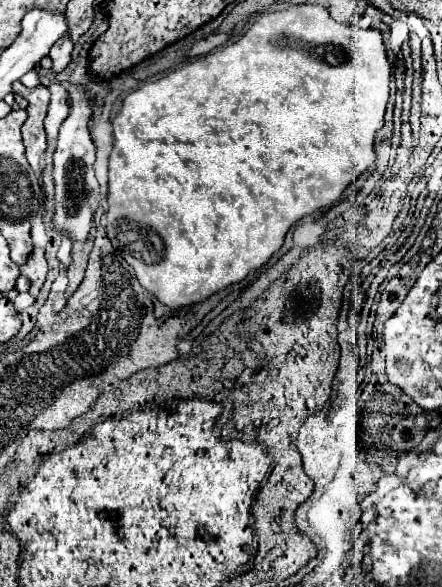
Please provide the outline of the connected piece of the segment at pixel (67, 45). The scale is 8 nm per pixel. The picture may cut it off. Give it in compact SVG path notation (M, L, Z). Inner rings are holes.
M64 34L64 36L52 46L50 58L52 58L52 62L54 62L54 66L52 66L52 72L54 72L54 74L56 74L56 72L62 72L62 70L66 68L66 64L70 62L72 48L74 48L74 42L70 40L68 34Z

